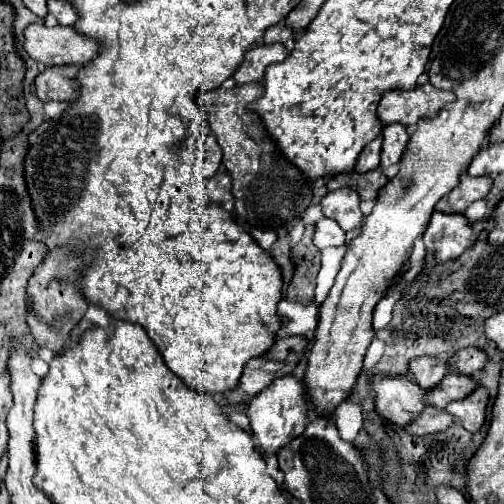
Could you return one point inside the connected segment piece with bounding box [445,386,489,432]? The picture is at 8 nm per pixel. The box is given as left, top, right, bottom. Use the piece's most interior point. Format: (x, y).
(470, 411)

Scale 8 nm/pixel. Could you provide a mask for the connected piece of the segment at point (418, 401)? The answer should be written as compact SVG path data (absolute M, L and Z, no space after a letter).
M375 376L375 410L389 422L405 428L425 408L425 388L411 382L407 376Z

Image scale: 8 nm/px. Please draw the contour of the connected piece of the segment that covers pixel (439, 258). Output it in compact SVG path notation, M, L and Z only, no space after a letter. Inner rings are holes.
M435 212L423 234L423 242L427 250L425 262L441 264L453 260L459 254L463 254L475 240L477 236L473 234L463 214Z

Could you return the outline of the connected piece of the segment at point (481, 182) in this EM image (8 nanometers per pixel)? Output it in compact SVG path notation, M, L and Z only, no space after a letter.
M467 174L461 176L461 182L455 190L451 190L448 195L442 198L436 205L436 209L451 212L465 212L465 208L487 196L487 192L491 190L493 180L489 176L481 176L481 178L469 178Z

